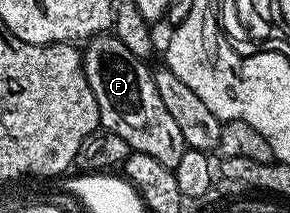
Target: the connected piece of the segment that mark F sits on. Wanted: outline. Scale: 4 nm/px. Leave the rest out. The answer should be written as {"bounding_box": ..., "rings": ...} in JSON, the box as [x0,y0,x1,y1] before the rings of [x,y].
{"bounding_box":[81,33,187,168],"rings":[[[112,33],[92,36],[84,44],[81,57],[81,68],[99,105],[101,127],[111,133],[119,133],[133,151],[147,153],[155,157],[159,165],[175,168],[187,148],[183,133],[179,133],[179,125],[175,125],[171,113],[167,113],[163,106],[159,89],[155,89],[149,65],[146,60],[135,57],[135,53],[131,53],[131,49],[127,49],[127,45]]]}

